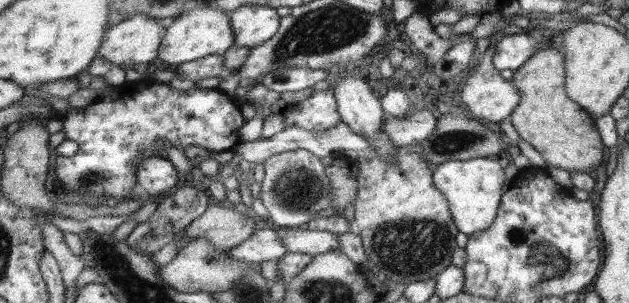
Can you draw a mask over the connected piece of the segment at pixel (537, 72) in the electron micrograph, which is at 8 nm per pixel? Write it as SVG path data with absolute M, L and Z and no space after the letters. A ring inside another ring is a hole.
M545 46L535 51L535 55L531 55L531 59L515 71L510 81L514 82L522 99L509 119L520 138L539 151L547 166L554 165L569 172L589 172L597 169L604 160L605 145L594 118L578 102L565 95L565 62L562 53Z

